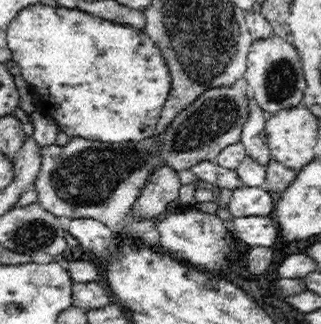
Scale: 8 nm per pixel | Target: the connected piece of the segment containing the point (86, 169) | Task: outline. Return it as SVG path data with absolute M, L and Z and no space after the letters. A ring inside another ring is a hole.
M242 77L233 86L207 89L203 95L197 97L193 103L181 110L175 119L172 119L169 127L159 135L159 138L155 135L137 142L102 143L73 137L63 147L57 145L41 147L42 162L33 187L38 193L37 202L45 210L49 210L49 213L64 221L91 218L113 229L122 226L143 187L147 185L147 179L153 173L153 169L168 165L175 171L187 171L201 161L213 162L225 147L241 141L241 130L248 116L247 88L247 83Z

